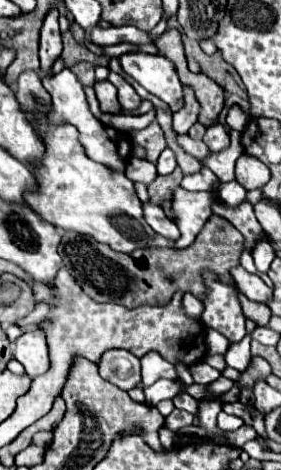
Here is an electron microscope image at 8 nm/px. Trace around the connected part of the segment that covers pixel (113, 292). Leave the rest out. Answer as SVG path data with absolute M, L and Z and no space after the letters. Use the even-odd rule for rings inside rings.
M214 215L198 233L196 241L182 251L148 247L136 249L134 253L116 253L108 245L98 243L88 235L66 231L60 241L60 257L70 275L78 281L78 285L84 289L88 297L92 297L94 301L110 301L124 305L128 309L136 309L140 305L164 305L172 299L176 291L192 291L198 299L202 299L204 283L200 273L204 269L214 271L220 277L220 281L234 285L230 269L238 265L242 247L242 233L230 221Z

